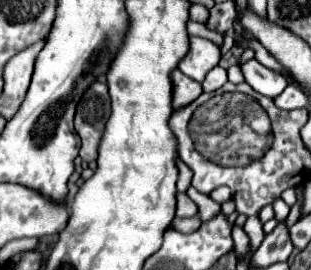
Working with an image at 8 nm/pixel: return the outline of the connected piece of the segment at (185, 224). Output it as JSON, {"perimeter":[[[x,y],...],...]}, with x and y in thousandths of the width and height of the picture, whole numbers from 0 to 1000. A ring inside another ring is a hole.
{"perimeter":[[[640,789],[614,807],[559,804],[553,819],[556,841],[595,867],[624,859],[624,852],[633,852],[646,837],[646,830],[650,819],[643,819]]]}

